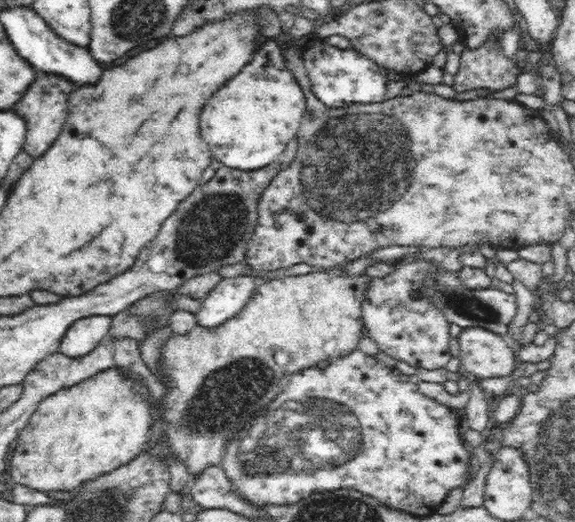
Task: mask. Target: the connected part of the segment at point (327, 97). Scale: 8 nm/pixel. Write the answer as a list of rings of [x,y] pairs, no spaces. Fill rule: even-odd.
[[[323,40],[307,51],[303,58],[312,92],[320,102],[328,107],[340,108],[352,104],[375,105],[386,100],[384,92],[386,92],[389,81],[388,70],[352,48],[340,51]]]

